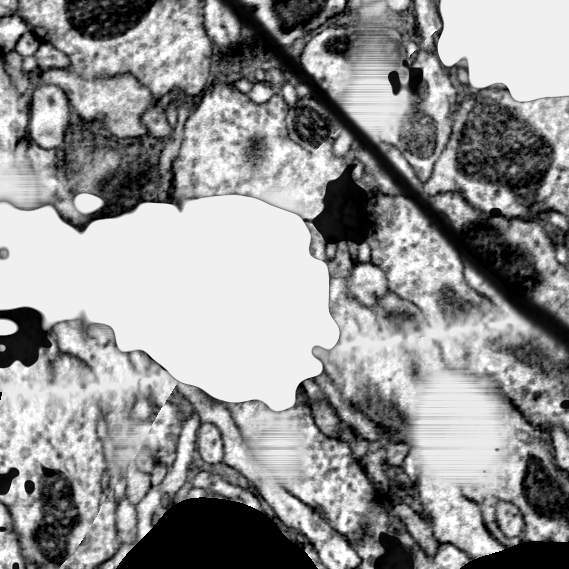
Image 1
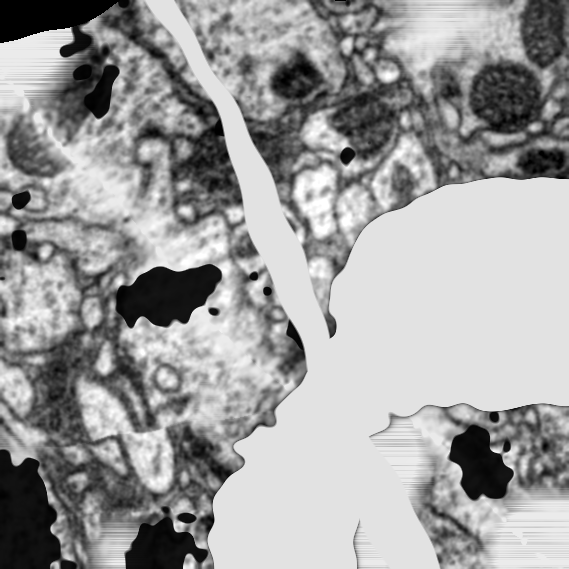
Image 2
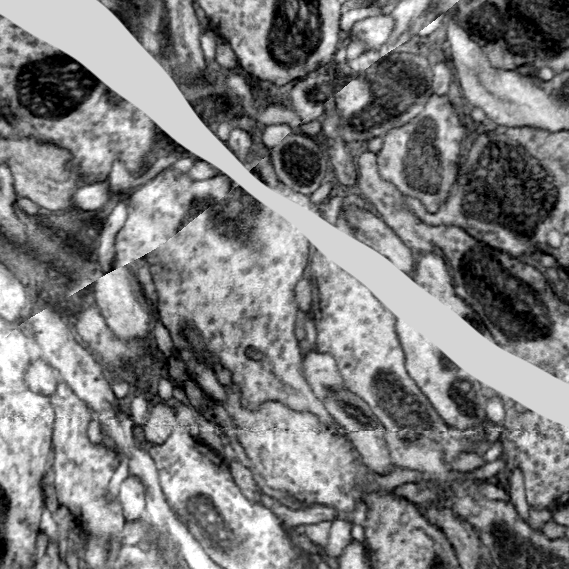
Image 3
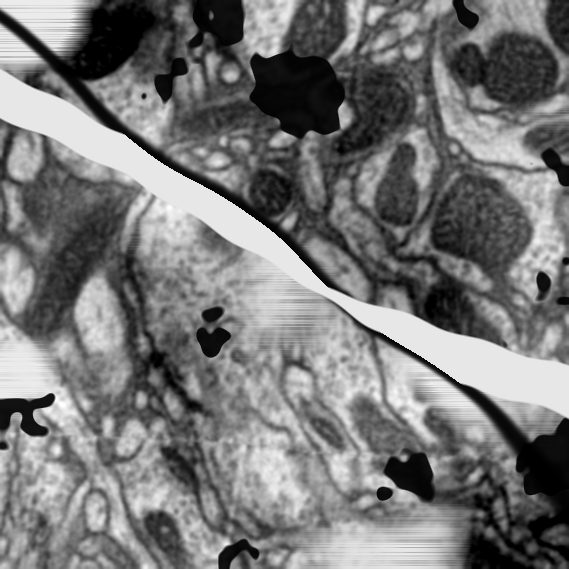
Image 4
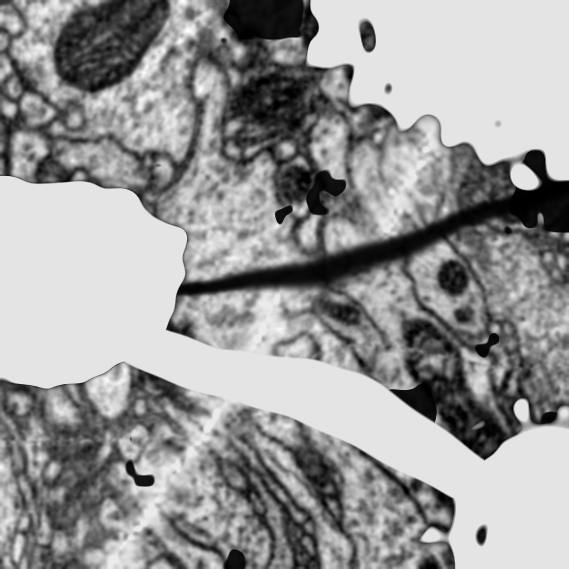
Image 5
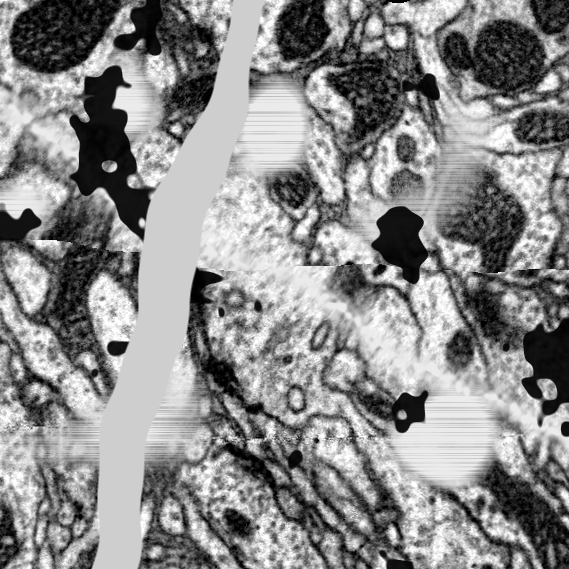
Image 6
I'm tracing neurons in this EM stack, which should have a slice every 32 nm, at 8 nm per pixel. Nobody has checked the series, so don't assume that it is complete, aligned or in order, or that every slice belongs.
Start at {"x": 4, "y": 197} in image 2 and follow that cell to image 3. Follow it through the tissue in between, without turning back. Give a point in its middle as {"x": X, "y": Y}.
{"x": 2, "y": 129}

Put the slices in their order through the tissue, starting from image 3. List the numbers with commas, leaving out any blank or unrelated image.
3, 4, 1, 6, 5, 2

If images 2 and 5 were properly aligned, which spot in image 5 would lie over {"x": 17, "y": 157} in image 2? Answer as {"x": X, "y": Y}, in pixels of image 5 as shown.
{"x": 63, "y": 65}

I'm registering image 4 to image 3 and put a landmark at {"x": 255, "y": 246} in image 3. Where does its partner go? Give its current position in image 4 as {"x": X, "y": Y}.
{"x": 243, "y": 264}

